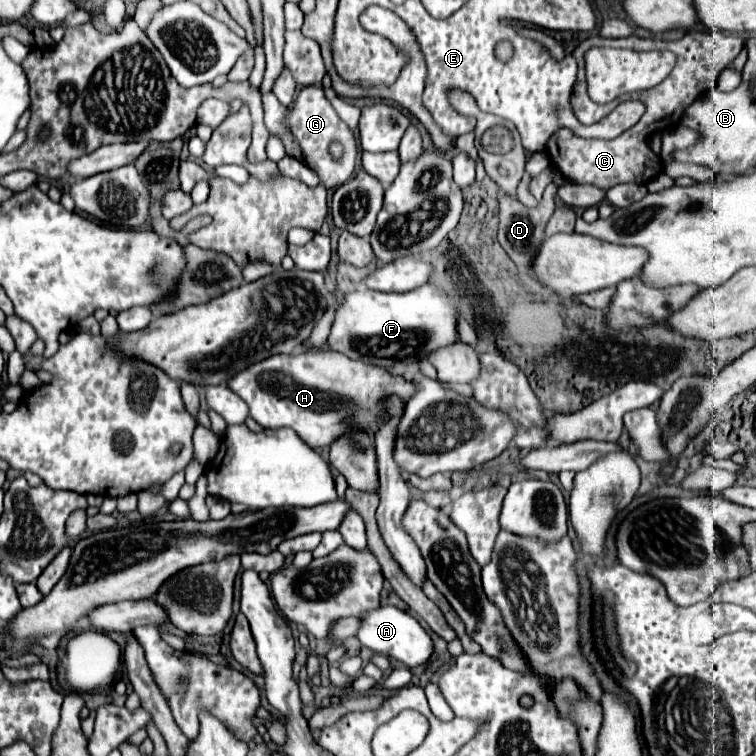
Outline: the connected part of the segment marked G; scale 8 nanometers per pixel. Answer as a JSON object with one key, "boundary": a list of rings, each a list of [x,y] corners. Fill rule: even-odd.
{"boundary":[[[307,86],[301,88],[293,110],[291,110],[291,130],[295,134],[295,138],[299,140],[307,162],[313,166],[313,170],[319,174],[321,182],[325,188],[335,188],[345,184],[353,170],[355,170],[355,158],[357,158],[357,142],[355,142],[355,134],[349,130],[349,126],[339,118],[339,114],[335,112],[335,108],[331,106],[331,102],[327,100],[325,92],[321,86]],[[339,140],[345,146],[345,154],[339,162],[333,162],[329,158],[329,142]]]}

